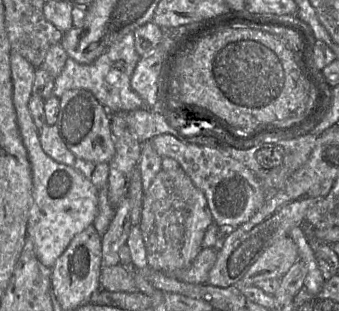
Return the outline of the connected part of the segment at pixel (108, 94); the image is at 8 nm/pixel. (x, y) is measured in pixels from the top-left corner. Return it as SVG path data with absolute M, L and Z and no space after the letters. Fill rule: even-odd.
M128 33L119 41L113 43L102 55L91 64L80 64L68 57L60 75L55 79L52 96L60 99L64 92L74 89L90 91L99 103L109 112L129 112L144 107L141 97L131 88L130 80L140 56L135 50L134 33ZM123 60L125 69L118 71L113 64Z

